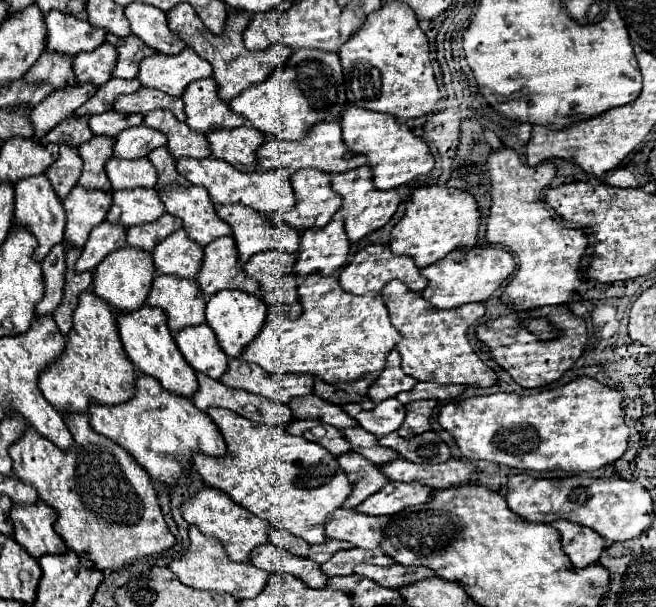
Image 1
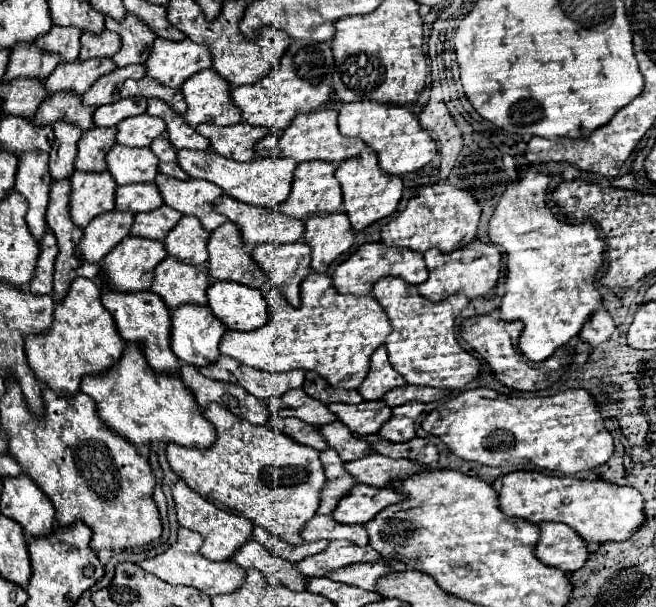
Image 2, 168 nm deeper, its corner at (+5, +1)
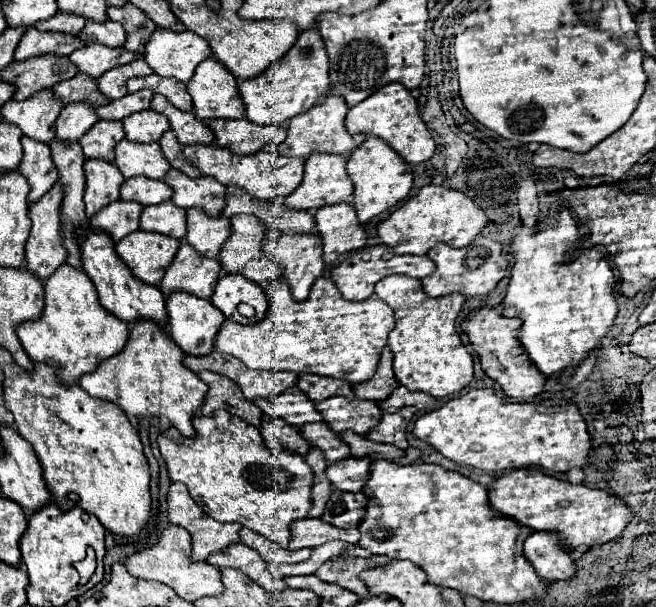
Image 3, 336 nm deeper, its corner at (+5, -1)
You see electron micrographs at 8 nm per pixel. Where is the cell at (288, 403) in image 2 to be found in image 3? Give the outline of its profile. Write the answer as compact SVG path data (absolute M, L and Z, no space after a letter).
M290 387L278 395L254 401L266 415L284 419L288 425L302 427L306 423L322 421L322 413L316 411L316 403L306 399L298 387Z

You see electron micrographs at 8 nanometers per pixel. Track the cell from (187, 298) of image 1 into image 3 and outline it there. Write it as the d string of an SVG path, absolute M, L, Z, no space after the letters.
M182 243L174 261L166 267L160 281L160 291L164 295L170 295L172 291L186 291L200 299L210 299L218 277L218 259L204 259L190 245Z

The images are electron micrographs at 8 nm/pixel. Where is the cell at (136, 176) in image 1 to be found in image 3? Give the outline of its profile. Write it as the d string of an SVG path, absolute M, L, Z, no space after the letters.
M122 139L114 151L116 151L114 163L126 179L138 177L138 175L144 175L150 179L164 179L166 171L170 169L158 143L142 145L142 143Z

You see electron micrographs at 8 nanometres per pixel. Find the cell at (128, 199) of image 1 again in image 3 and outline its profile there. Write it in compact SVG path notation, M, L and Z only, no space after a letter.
M132 177L126 179L120 187L122 201L136 201L144 207L158 205L172 197L172 189L164 181L152 181L148 177Z

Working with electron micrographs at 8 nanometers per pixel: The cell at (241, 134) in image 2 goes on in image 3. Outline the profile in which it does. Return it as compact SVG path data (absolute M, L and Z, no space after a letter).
M246 117L242 119L208 119L204 121L216 135L216 145L228 149L236 155L252 155L260 151L266 143L282 143L287 129L278 125L256 125Z

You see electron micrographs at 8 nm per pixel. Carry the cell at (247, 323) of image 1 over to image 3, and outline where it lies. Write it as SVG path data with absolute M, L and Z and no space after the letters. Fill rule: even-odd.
M224 275L218 279L212 295L212 305L218 307L230 321L236 321L240 325L254 325L266 317L268 301L260 285L254 285L252 281L244 279L242 275ZM248 303L256 309L256 315L252 319L246 319L238 313L238 305Z

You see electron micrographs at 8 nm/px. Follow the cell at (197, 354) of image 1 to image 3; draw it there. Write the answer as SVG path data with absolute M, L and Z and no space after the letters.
M176 291L168 295L166 309L170 317L170 337L176 341L176 345L186 353L194 357L204 357L214 351L214 339L226 321L222 311L218 311L210 301L198 299L194 295L186 295L184 291Z

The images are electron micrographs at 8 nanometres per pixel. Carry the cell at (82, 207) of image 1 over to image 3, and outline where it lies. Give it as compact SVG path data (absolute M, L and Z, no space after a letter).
M88 159L84 163L84 173L86 215L92 217L112 201L120 199L120 185L124 183L124 177L114 163L106 163L102 159Z

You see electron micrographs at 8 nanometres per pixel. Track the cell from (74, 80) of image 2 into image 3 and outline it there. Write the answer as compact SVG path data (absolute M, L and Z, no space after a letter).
M86 45L78 51L74 51L70 55L70 61L78 67L80 73L84 73L92 79L98 79L102 73L106 73L114 67L126 65L138 57L142 57L142 55L134 55L130 51L124 51L122 47L112 49L106 45Z

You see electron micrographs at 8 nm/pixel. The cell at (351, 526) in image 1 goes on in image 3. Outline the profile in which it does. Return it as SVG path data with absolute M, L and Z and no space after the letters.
M302 519L302 521L294 521L292 527L292 537L290 537L290 545L288 549L304 549L304 547L318 547L326 541L348 541L348 543L358 543L360 539L360 531L358 529L338 529L334 525L324 523L322 519Z

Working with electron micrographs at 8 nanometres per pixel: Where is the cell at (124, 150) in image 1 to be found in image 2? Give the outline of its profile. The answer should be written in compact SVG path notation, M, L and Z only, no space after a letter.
M148 113L128 117L126 121L120 121L116 125L118 135L116 141L120 145L128 147L150 147L150 143L166 131L166 123L158 117L152 117Z

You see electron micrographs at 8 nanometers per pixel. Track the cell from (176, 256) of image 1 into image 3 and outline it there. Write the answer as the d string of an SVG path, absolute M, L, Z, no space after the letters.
M188 209L186 217L188 231L182 243L194 247L202 257L218 257L222 243L230 235L230 221L224 215L208 217L202 209Z

